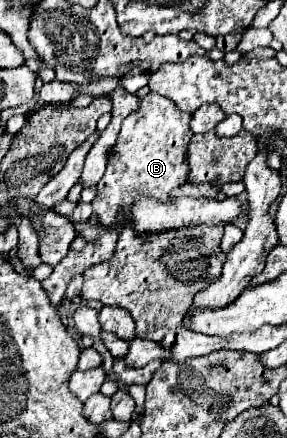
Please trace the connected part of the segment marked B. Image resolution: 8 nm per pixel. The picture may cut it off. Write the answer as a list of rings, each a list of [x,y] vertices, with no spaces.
[[[148,93],[146,97],[140,99],[138,111],[134,111],[130,117],[124,119],[120,137],[108,153],[106,173],[100,179],[100,183],[96,185],[98,195],[92,201],[92,209],[98,215],[100,223],[112,225],[112,221],[116,221],[116,217],[120,217],[120,213],[128,213],[132,201],[136,201],[136,197],[140,197],[140,195],[154,195],[160,201],[168,201],[170,191],[188,181],[188,157],[186,157],[186,153],[188,153],[188,143],[194,135],[190,131],[190,119],[192,119],[192,115],[176,109],[176,105],[172,105],[166,97],[160,97],[156,93]]]

